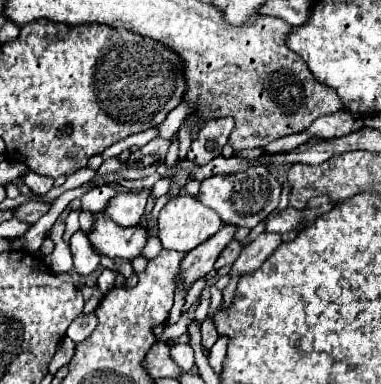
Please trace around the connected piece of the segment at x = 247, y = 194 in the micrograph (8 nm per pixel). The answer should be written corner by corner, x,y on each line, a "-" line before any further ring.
249,167
231,175
213,175
201,183
201,195
197,197
201,203
219,213
225,225
241,225
255,227
263,219
267,219
279,205
281,183
267,171
267,167

